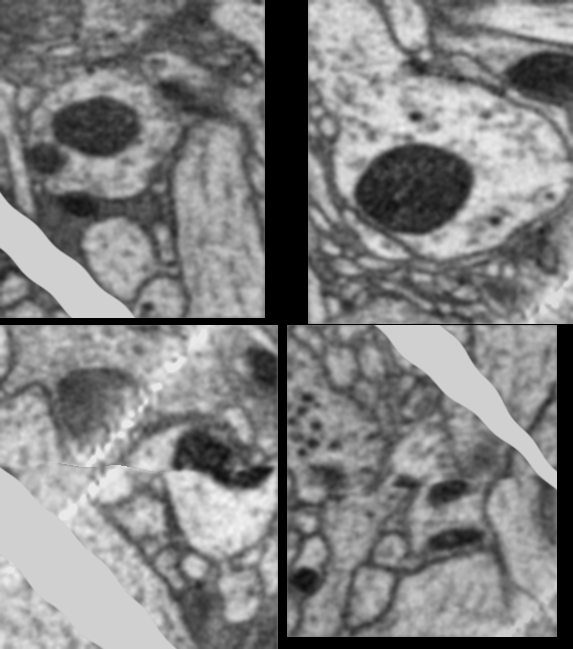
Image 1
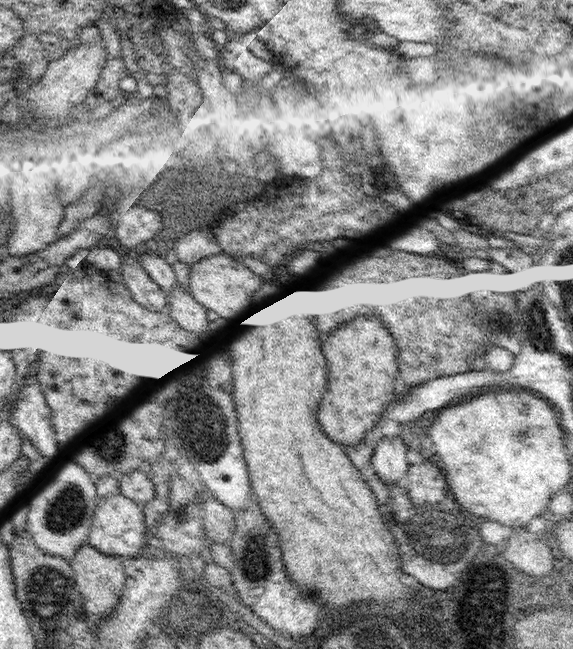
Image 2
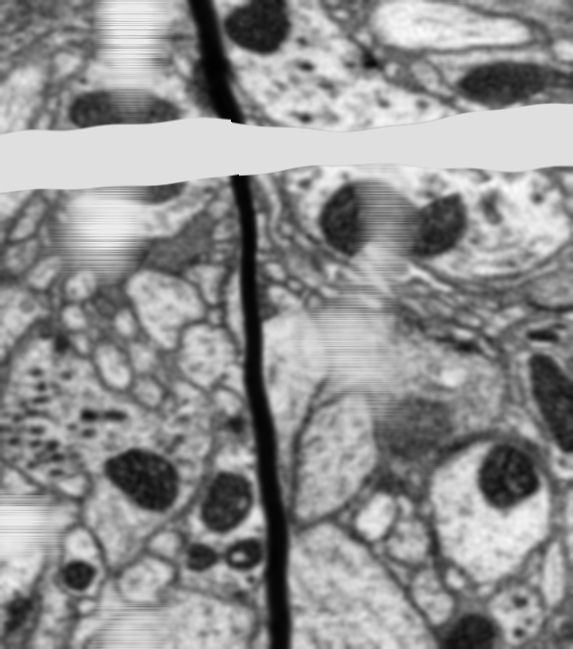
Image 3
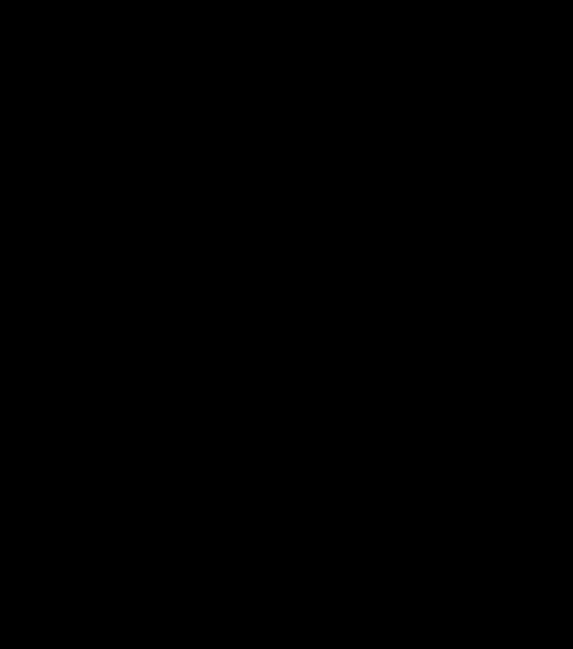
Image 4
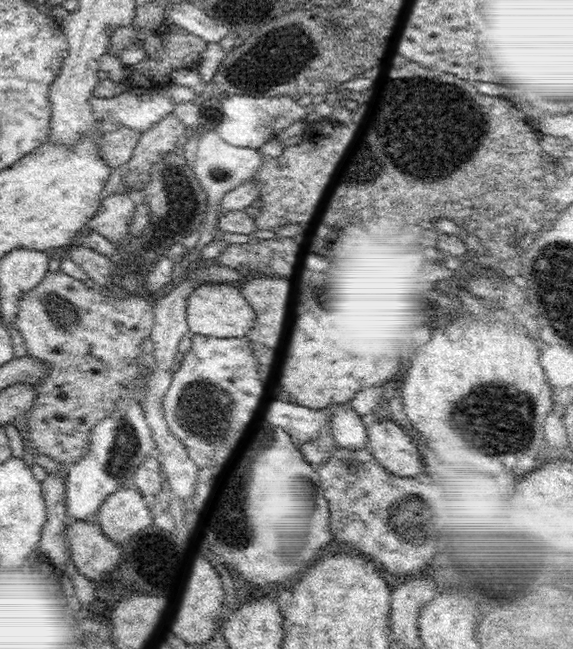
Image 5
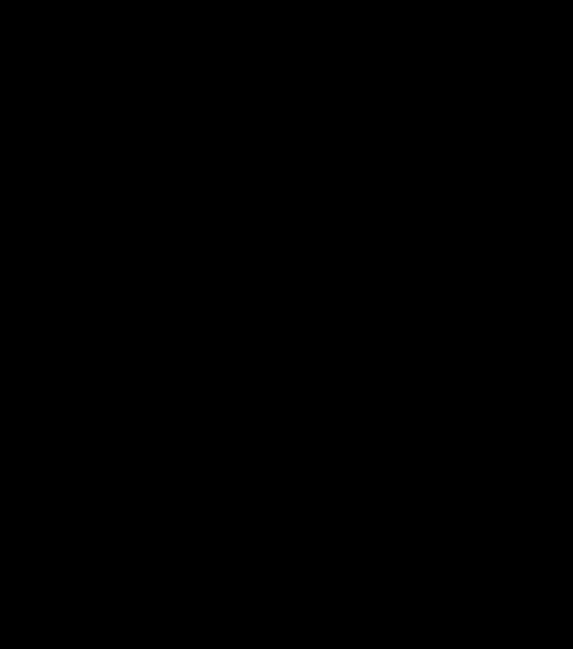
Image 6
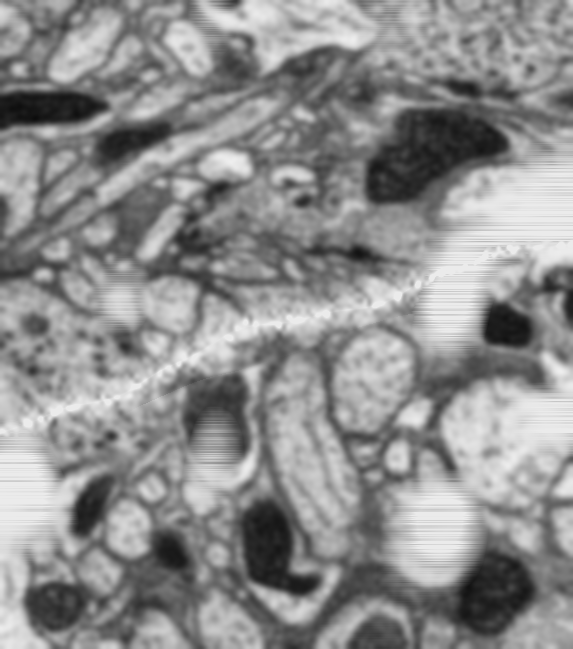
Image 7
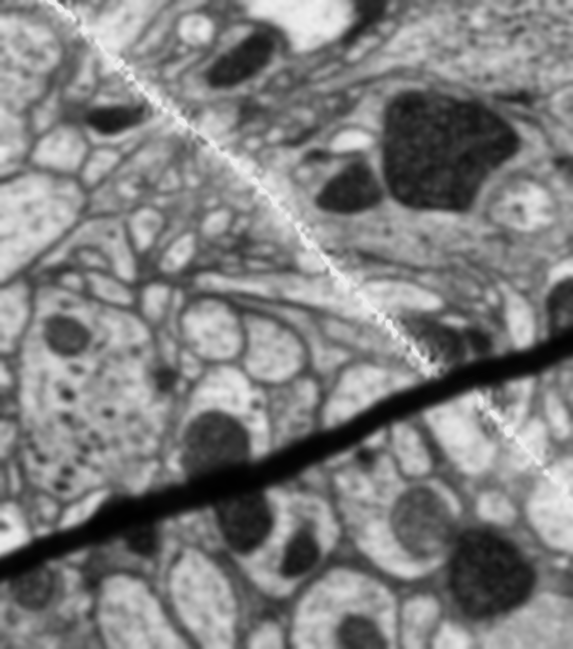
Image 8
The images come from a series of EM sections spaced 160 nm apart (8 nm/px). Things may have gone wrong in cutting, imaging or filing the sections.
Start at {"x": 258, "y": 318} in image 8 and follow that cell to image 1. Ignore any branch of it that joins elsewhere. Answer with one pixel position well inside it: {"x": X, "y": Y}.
{"x": 162, "y": 304}

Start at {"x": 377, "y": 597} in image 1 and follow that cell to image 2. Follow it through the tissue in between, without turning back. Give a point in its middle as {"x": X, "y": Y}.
{"x": 120, "y": 528}

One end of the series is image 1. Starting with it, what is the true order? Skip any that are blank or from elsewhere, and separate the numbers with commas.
1, 3, 2, 7, 8, 5

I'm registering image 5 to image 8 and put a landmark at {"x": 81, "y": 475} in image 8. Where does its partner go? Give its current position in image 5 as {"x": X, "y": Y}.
{"x": 80, "y": 447}

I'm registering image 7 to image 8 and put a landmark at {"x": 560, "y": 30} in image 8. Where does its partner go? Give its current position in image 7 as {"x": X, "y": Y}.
{"x": 542, "y": 34}

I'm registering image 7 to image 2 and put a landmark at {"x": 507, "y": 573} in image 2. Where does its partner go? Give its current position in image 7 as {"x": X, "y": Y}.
{"x": 507, "y": 574}

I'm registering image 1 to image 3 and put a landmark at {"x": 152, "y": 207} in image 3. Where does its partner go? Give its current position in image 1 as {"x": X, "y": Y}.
{"x": 121, "y": 160}

